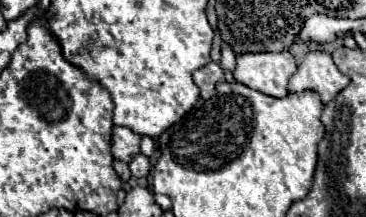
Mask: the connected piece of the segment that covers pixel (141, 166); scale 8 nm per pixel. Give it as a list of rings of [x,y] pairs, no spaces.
[[[138,153],[132,161],[130,161],[130,171],[134,177],[146,177],[150,171],[150,159],[144,153]]]

